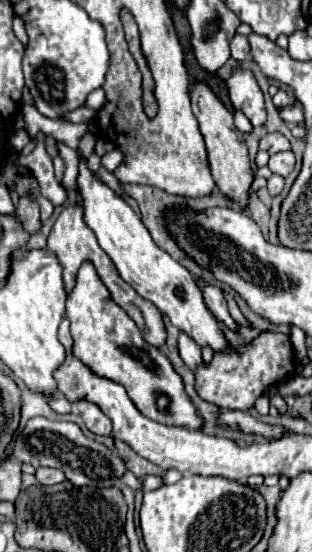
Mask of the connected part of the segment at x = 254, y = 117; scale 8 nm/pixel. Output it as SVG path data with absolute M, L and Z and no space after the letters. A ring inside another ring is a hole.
M235 70L227 80L229 98L235 108L243 108L245 116L253 126L261 126L265 122L265 104L263 94L249 70Z

